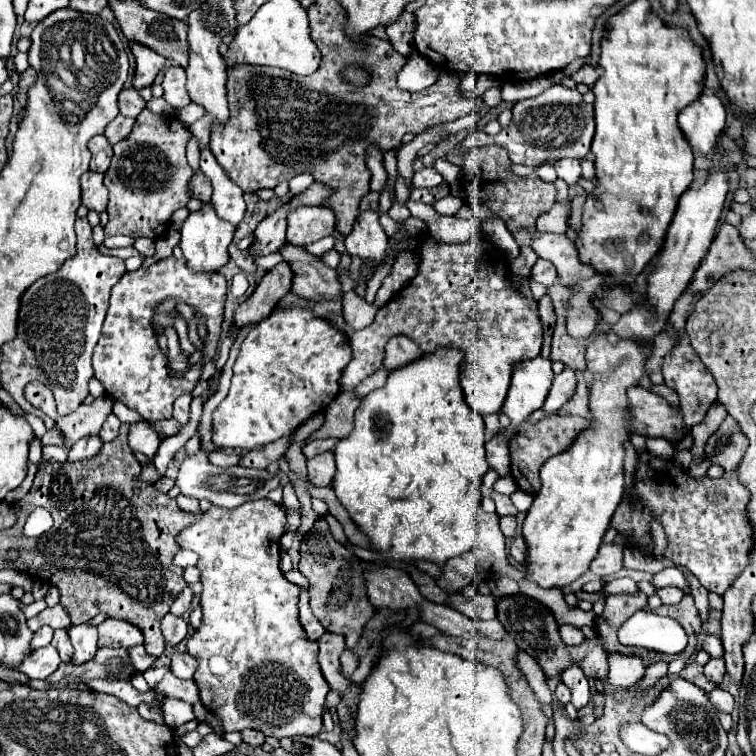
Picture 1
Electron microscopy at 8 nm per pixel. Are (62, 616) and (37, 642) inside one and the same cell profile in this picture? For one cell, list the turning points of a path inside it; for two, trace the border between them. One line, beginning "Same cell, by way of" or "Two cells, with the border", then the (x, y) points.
Two cells, with the border (34, 633), (38, 632), (43, 626), (51, 627), (54, 630)

